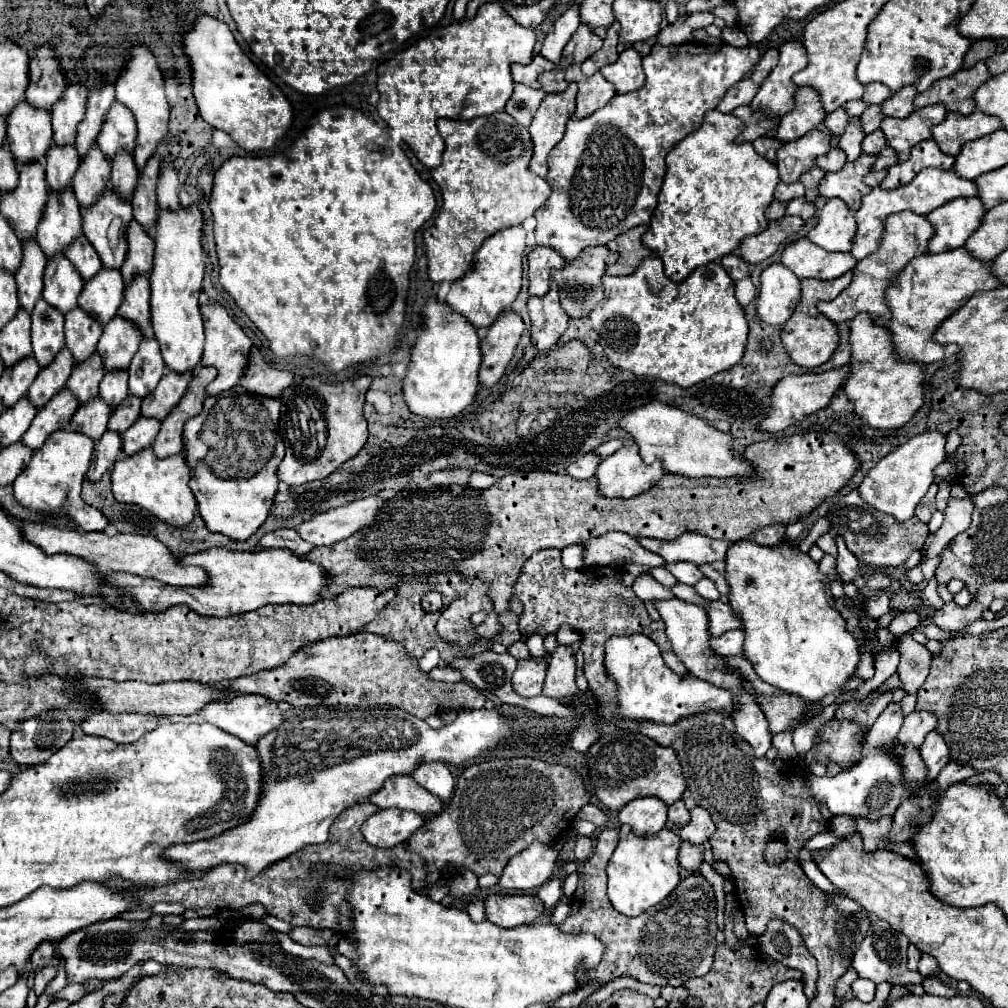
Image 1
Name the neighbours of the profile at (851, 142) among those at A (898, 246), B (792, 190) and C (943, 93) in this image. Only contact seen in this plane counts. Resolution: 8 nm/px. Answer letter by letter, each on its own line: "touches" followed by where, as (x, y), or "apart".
A: apart
B: apart
C: apart

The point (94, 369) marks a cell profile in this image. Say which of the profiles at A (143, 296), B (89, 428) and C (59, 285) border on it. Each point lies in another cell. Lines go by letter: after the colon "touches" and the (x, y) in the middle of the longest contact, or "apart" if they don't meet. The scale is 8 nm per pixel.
A: apart
B: touches (89, 400)
C: apart

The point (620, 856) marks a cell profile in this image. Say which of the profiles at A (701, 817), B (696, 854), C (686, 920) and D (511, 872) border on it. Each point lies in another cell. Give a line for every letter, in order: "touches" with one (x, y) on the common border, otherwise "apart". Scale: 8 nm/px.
A: touches (680, 836)
B: touches (677, 855)
C: touches (609, 899)
D: apart

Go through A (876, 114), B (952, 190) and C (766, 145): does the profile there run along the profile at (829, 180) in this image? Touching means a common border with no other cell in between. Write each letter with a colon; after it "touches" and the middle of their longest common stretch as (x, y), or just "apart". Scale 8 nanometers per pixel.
A: apart
B: touches (861, 199)
C: apart

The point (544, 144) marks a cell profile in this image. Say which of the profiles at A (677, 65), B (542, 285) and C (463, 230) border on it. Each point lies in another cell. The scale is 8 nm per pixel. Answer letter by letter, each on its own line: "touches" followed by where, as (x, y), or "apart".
A: touches (554, 146)
B: apart
C: touches (532, 156)

